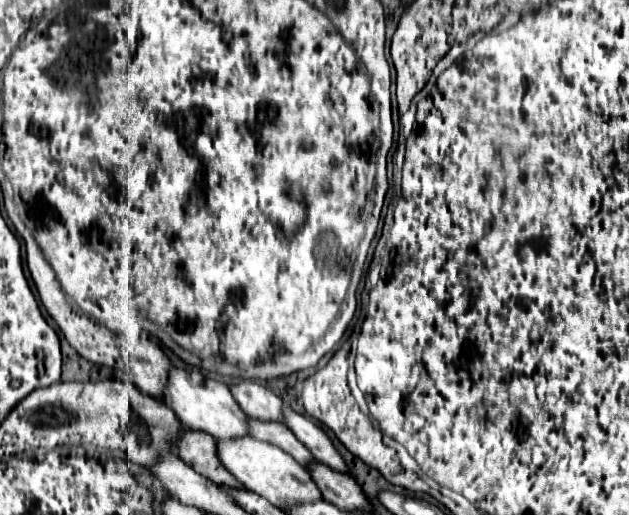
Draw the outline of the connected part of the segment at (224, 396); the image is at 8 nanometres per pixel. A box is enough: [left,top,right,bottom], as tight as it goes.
[165,368,249,440]

